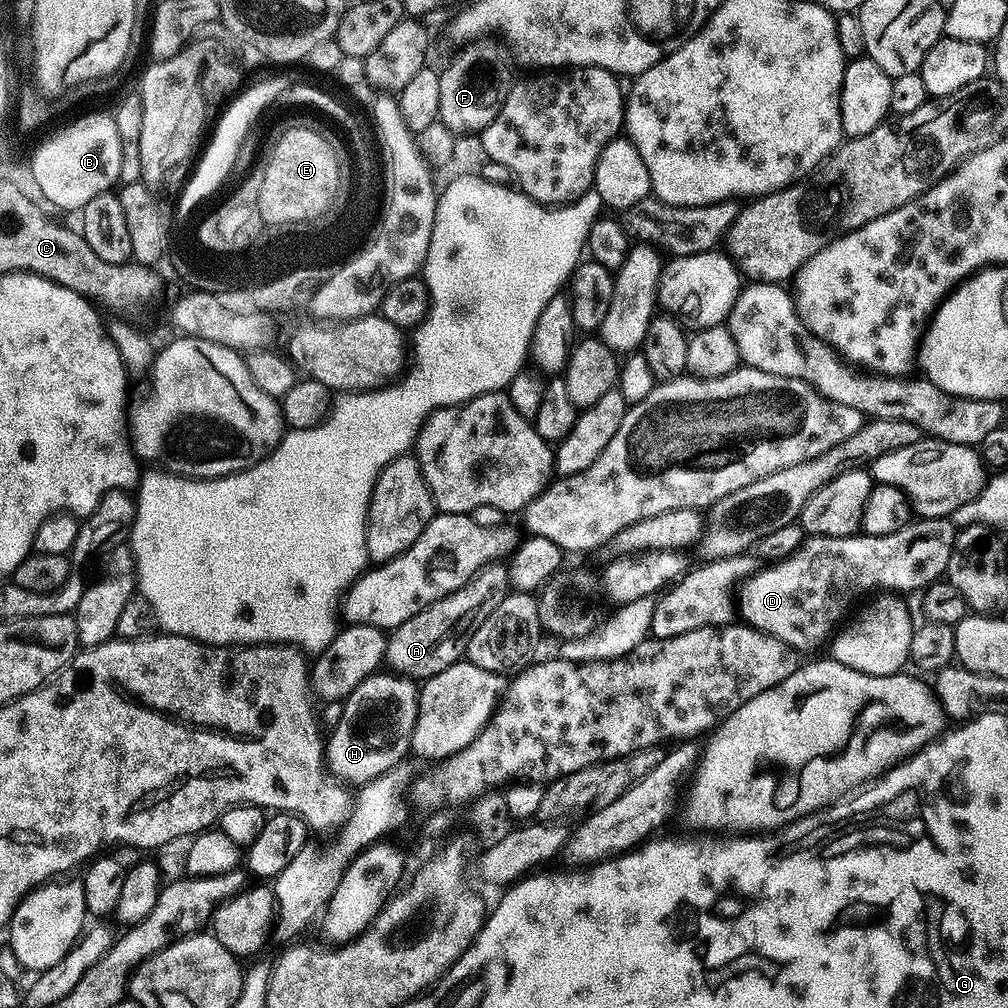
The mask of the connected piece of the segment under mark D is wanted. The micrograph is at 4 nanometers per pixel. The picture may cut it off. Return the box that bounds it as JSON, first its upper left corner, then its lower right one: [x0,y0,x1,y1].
[738,518,958,654]

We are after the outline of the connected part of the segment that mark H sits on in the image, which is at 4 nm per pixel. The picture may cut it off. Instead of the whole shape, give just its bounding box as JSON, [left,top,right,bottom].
[326,674,418,786]

